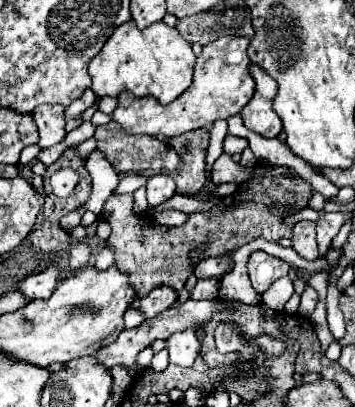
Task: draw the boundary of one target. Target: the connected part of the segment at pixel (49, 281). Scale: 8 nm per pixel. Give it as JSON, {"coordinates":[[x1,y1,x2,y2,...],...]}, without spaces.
{"coordinates":[[51,265,49,269,41,271,41,273,35,273,35,275,29,275,27,279,23,279,19,283,19,291,23,293,23,297,27,301,35,301,35,299,49,299,57,287,57,281,59,277,63,277,61,269]]}

